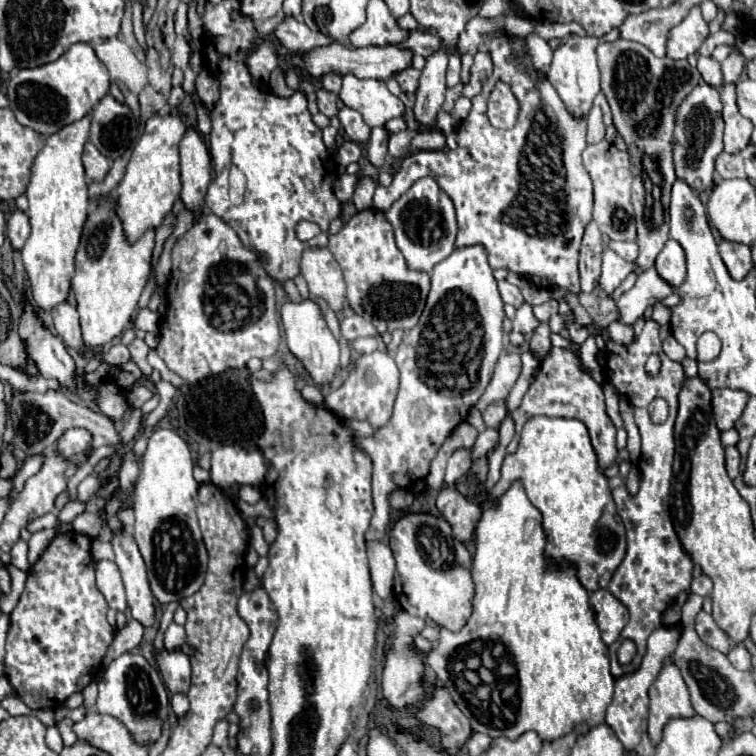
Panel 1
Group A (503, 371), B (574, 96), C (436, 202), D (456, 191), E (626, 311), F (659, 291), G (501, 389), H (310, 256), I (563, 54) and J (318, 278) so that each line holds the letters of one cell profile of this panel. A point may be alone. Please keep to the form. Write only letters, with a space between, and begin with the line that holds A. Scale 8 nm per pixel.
A G
B I
C
D
E F
H J

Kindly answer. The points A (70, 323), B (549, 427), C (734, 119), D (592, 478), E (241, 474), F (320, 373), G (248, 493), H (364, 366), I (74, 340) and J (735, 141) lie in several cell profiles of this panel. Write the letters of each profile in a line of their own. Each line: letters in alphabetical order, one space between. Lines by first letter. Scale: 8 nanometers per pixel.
A I
B D
C J
E
F
G
H

